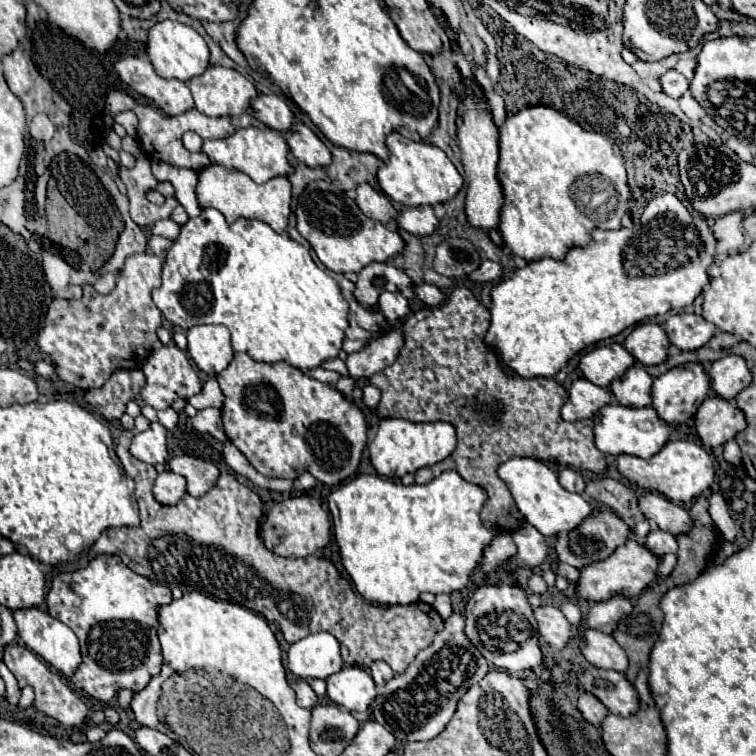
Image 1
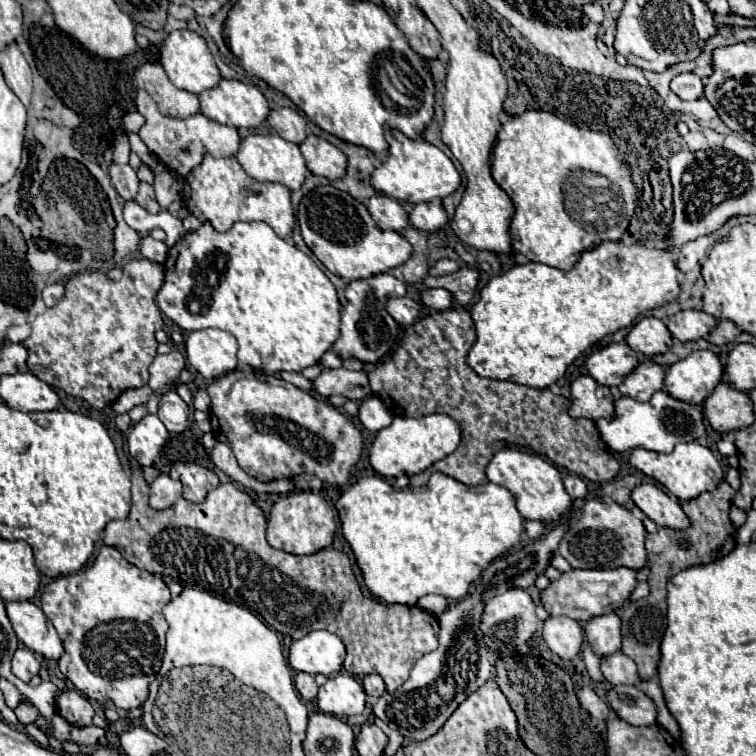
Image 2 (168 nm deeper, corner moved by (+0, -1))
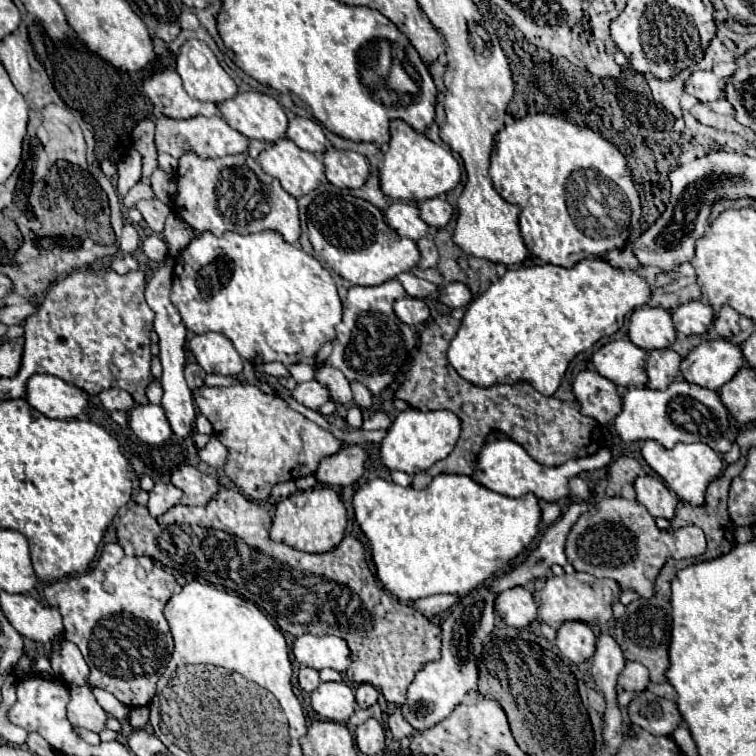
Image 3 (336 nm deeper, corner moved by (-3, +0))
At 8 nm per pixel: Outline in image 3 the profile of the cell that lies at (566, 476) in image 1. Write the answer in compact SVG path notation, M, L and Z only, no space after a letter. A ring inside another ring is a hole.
M573 477L569 481L569 489L571 489L571 493L569 493L571 501L589 501L591 499L589 485L581 477Z

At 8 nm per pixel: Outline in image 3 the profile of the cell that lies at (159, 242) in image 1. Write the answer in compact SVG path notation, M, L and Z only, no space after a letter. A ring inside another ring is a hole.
M149 235L145 241L143 241L143 253L151 259L151 261L165 261L167 259L167 247L163 243L163 239L159 235Z

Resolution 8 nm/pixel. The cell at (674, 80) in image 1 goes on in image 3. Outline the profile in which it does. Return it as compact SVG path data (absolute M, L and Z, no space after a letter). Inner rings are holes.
M695 71L685 81L685 91L699 101L715 101L723 91L723 81L711 71Z

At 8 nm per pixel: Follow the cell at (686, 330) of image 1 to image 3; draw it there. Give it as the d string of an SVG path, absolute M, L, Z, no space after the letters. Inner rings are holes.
M689 301L671 311L675 331L683 335L703 335L715 321L715 309L701 301Z

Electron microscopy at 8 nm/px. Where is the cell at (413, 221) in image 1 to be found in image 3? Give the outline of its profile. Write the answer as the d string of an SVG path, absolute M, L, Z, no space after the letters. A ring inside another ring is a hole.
M433 197L433 199L425 199L419 201L419 211L421 211L421 219L429 225L429 227L445 227L453 215L453 207L441 199L441 197Z

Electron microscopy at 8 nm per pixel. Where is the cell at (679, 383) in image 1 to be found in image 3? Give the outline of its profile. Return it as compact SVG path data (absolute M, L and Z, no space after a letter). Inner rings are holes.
M723 339L703 341L681 361L681 377L693 385L717 391L743 367L739 345Z

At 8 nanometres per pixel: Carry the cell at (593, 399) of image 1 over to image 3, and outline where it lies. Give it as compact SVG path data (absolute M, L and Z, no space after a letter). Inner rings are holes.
M581 371L573 381L573 393L581 405L581 413L597 419L601 425L609 425L621 413L621 397L617 395L617 387L595 371Z

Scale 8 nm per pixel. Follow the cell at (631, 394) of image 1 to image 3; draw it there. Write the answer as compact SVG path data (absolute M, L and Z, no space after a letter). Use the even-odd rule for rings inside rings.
M671 349L649 351L647 357L647 387L649 389L665 389L679 375L681 355Z

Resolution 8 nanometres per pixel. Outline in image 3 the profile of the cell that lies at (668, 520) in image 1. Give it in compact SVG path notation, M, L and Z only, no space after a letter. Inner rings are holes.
M637 477L635 479L637 501L647 507L653 517L675 517L675 507L679 503L677 495L673 495L661 479L655 477Z

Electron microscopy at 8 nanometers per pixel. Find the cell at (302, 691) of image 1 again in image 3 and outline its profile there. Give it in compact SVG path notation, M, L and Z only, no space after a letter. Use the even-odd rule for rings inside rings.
M301 667L301 671L298 674L298 683L299 687L303 689L303 691L307 691L307 693L311 693L311 691L315 691L317 687L319 687L319 673L317 670L311 669L311 667Z

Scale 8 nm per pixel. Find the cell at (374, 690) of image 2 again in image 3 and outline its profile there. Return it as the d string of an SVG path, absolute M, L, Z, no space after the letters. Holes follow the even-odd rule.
M361 683L361 685L357 687L357 691L355 691L355 697L357 697L357 705L359 705L361 709L365 709L365 707L377 703L379 693L377 693L377 689L375 689L373 685L369 685L369 683Z

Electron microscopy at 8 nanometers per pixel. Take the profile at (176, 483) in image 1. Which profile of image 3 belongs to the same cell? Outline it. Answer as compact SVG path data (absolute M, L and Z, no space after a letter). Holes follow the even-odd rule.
M157 481L155 487L149 491L149 503L147 503L147 509L153 517L159 517L163 515L165 511L169 511L171 507L175 507L179 501L181 501L183 493L181 489L177 489L175 485L171 483L161 483Z

